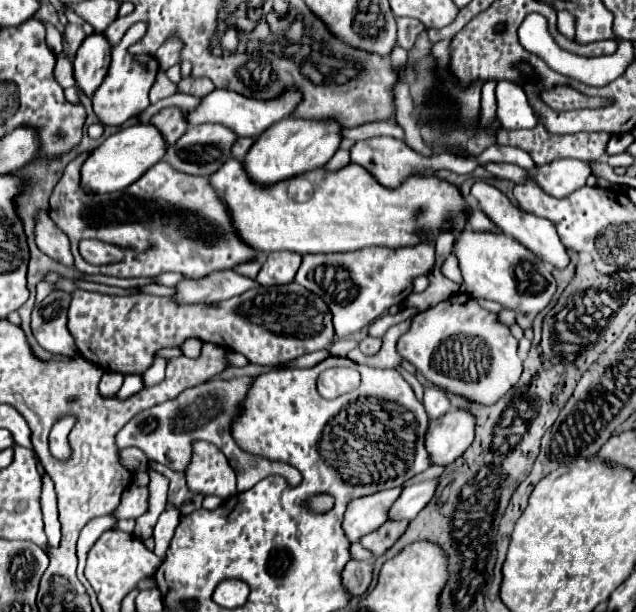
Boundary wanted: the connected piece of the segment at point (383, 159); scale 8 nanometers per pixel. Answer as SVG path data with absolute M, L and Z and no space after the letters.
M377 136L377 138L369 138L369 140L359 140L357 144L353 144L351 148L351 162L361 164L363 168L367 168L381 184L387 184L391 188L399 186L399 182L411 174L433 174L435 170L445 168L445 164L441 162L441 154L439 156L421 156L415 150L411 150L403 140L399 138L389 138L389 136Z

